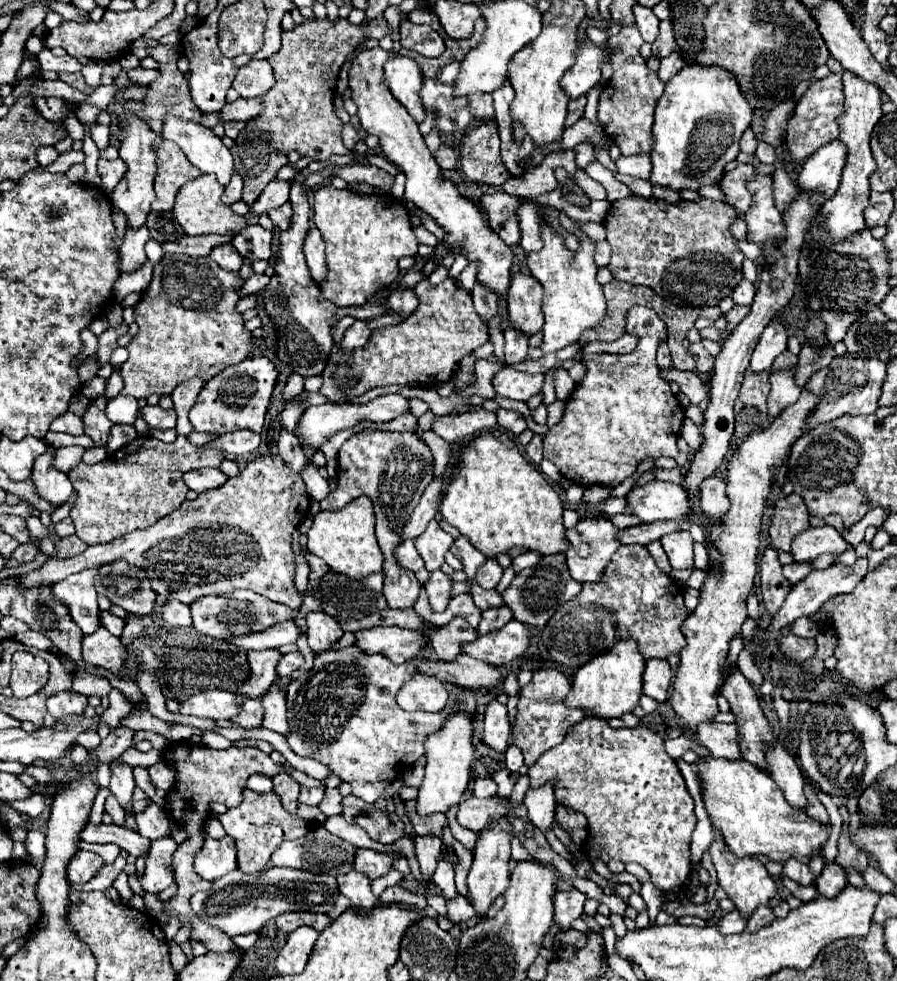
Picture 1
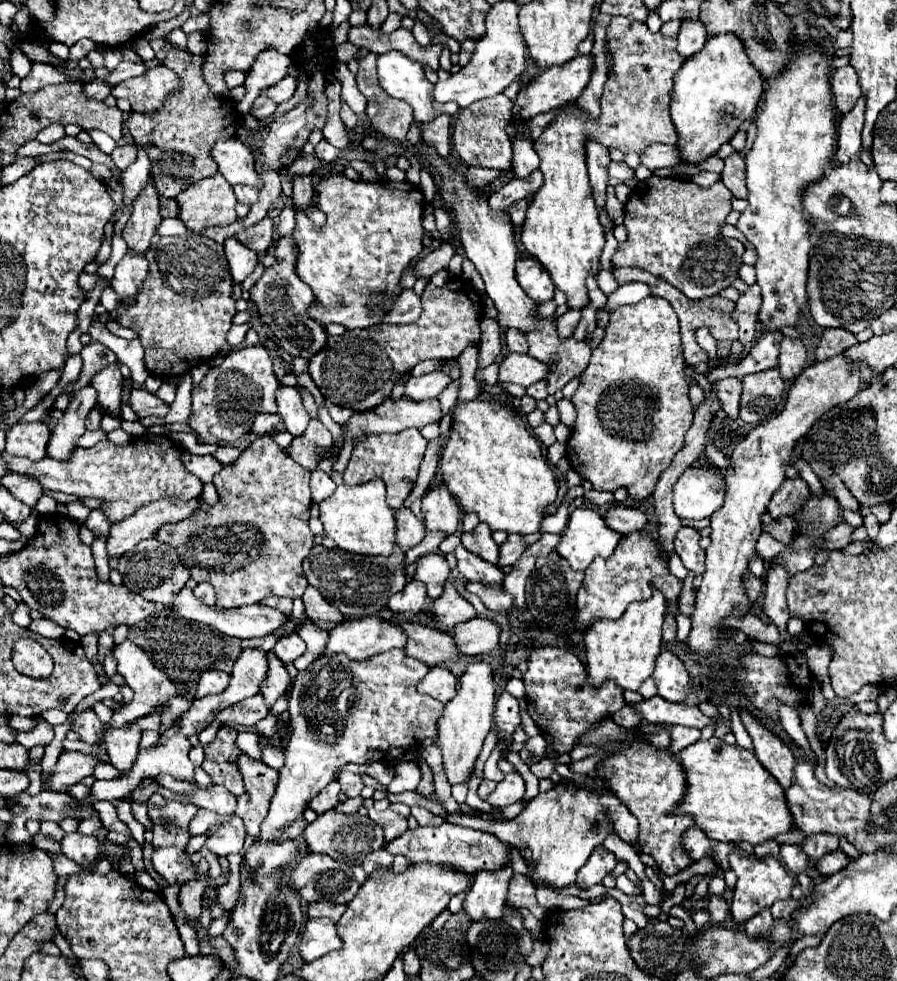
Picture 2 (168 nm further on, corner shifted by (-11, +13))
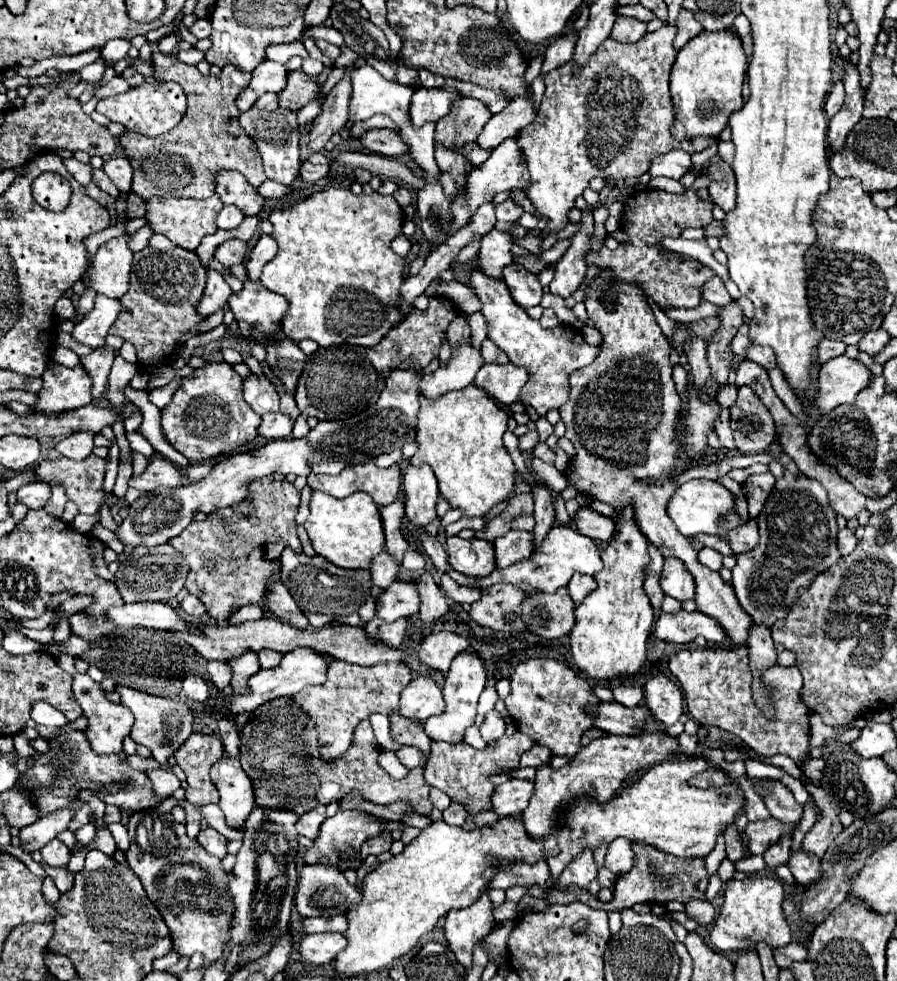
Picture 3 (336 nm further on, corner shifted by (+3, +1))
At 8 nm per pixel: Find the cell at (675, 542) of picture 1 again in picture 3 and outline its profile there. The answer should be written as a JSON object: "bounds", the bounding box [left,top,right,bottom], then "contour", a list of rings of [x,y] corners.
{"bounds":[660,556,694,602],"contour":[[[674,556],[664,560],[660,586],[662,586],[664,594],[668,594],[668,596],[672,596],[680,602],[694,596],[694,578],[692,578],[692,574],[688,574],[688,568],[684,566],[684,562],[680,558],[674,558]]]}

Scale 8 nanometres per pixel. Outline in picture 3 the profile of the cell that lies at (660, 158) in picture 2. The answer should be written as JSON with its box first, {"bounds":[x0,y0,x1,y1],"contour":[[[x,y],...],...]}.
{"bounds":[648,150,690,180],"contour":[[[672,150],[668,154],[662,154],[650,162],[648,174],[652,178],[664,176],[664,178],[674,178],[680,180],[686,172],[690,170],[690,154],[684,150]]]}

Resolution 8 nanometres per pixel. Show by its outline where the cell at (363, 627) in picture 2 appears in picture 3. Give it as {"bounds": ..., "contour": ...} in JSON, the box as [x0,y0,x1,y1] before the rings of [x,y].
{"bounds":[230,648,328,714],"contour":[[[312,648],[292,650],[292,652],[284,654],[280,666],[256,672],[248,680],[250,682],[250,692],[244,694],[244,696],[232,696],[230,698],[230,712],[232,714],[250,712],[250,710],[262,706],[268,700],[274,700],[274,698],[280,698],[280,696],[292,696],[292,694],[300,692],[304,686],[308,686],[308,684],[322,684],[326,680],[326,672],[328,672],[328,662],[324,660],[324,656],[320,652],[316,652]]]}

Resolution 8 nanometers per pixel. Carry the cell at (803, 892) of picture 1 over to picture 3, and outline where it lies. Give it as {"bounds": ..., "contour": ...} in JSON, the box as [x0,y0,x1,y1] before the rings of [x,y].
{"bounds":[764,838,792,870],"contour":[[[782,838],[780,842],[776,842],[776,846],[768,848],[764,852],[766,868],[776,870],[780,864],[788,864],[788,860],[790,860],[790,844],[792,844],[790,838]]]}

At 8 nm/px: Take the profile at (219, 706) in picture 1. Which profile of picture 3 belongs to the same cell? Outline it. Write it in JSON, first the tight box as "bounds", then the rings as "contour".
{"bounds":[182,676,210,702],"contour":[[[186,676],[182,680],[182,688],[184,688],[184,694],[188,696],[188,700],[194,700],[194,702],[206,702],[208,696],[210,696],[210,690],[208,690],[208,684],[206,680],[198,678],[198,676]]]}

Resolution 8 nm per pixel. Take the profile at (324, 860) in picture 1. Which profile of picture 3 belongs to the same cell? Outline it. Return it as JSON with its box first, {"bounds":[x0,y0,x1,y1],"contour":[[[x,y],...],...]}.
{"bounds":[304,810,382,872],"contour":[[[338,810],[334,818],[326,818],[324,824],[320,826],[320,832],[312,840],[312,846],[306,848],[304,862],[306,864],[330,864],[330,866],[336,866],[340,872],[348,870],[348,868],[358,870],[362,864],[362,858],[360,858],[362,842],[380,834],[380,832],[382,832],[382,828],[376,822],[370,822],[366,818],[366,812],[360,812],[360,810],[342,812],[342,810]]]}

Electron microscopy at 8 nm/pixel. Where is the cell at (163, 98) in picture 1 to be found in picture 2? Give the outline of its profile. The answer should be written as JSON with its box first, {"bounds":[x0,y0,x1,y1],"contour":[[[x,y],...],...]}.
{"bounds":[128,48,240,198],"contour":[[[172,48],[162,64],[182,78],[182,90],[174,94],[158,112],[128,114],[128,132],[140,146],[144,146],[152,162],[154,186],[158,194],[166,198],[176,198],[192,182],[214,176],[218,172],[218,166],[212,162],[210,154],[214,142],[234,137],[239,127],[240,117],[234,104],[230,104],[228,98],[216,98],[216,94],[208,90],[202,78],[202,62],[204,56]]]}

